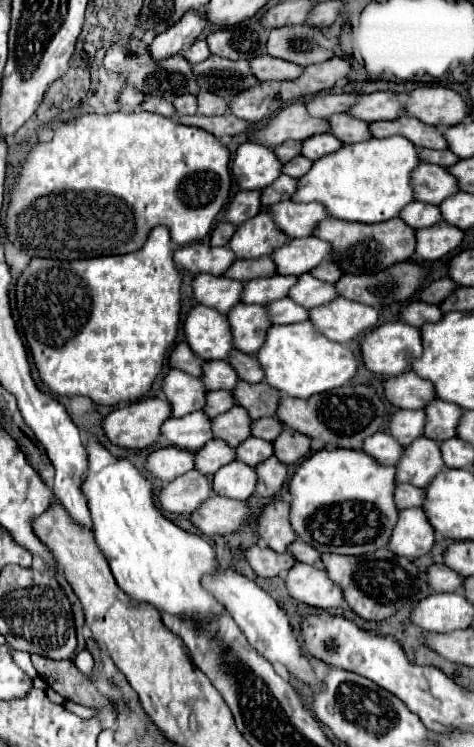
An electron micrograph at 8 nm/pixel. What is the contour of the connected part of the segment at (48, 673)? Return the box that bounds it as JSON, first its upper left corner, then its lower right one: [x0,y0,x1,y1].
[31,656,117,728]

